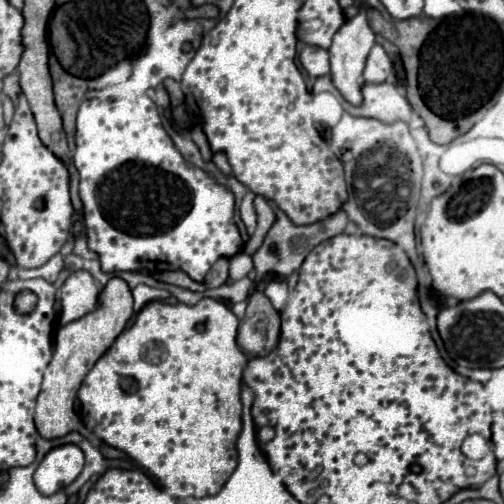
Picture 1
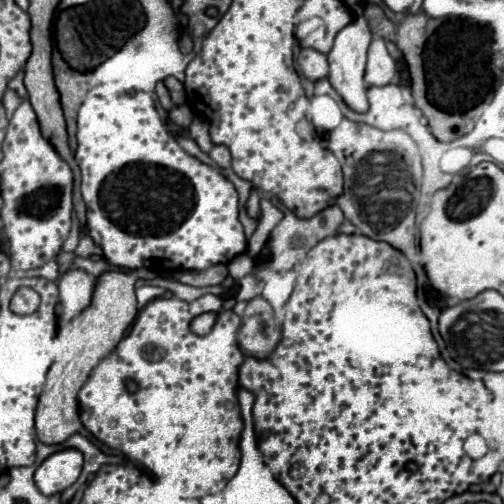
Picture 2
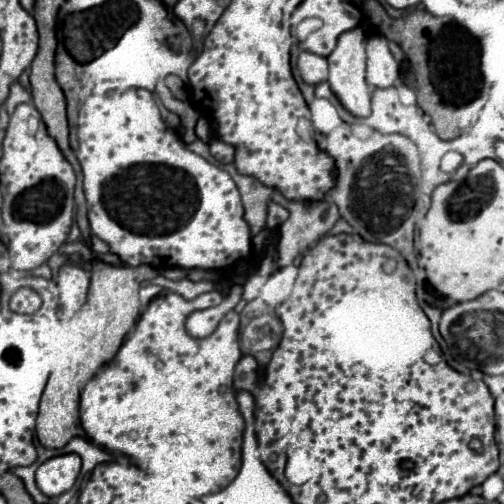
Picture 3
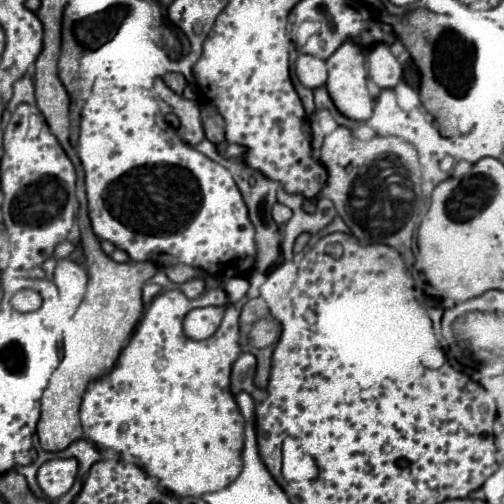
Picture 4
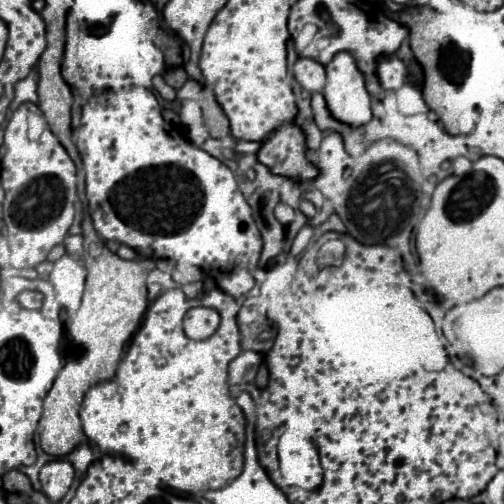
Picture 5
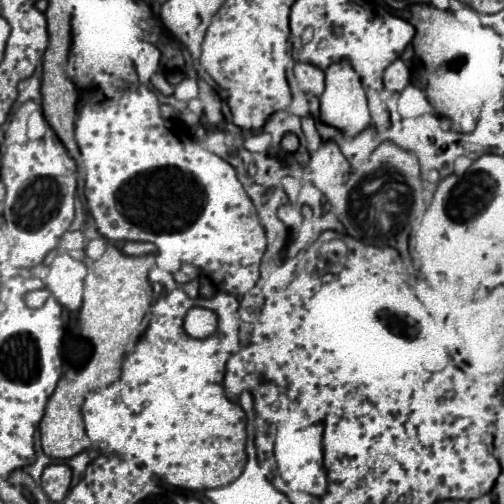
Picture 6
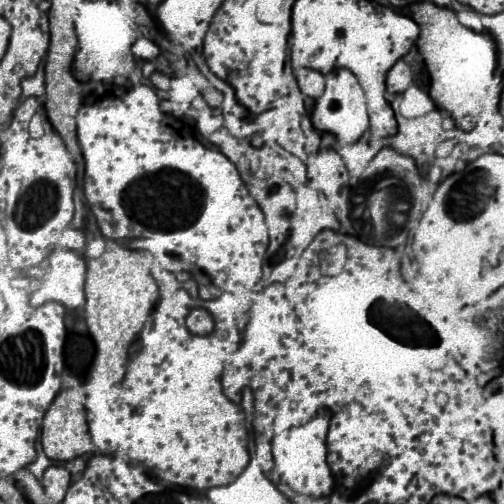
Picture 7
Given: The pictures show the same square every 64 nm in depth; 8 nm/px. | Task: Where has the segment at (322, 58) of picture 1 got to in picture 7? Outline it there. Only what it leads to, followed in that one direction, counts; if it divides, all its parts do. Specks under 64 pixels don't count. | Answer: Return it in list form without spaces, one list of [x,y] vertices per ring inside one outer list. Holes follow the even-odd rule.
[[[302,68],[296,72],[296,82],[298,82],[298,88],[304,96],[310,96],[310,98],[320,98],[322,92],[324,92],[324,76],[316,70],[308,70],[308,68]]]

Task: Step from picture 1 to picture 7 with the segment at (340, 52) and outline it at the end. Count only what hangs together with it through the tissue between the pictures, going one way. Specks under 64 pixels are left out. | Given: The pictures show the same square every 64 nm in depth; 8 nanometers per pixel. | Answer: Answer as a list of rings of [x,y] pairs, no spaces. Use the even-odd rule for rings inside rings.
[[[340,68],[340,70],[326,74],[326,90],[316,100],[316,106],[314,106],[310,118],[312,118],[312,126],[318,132],[334,134],[336,140],[342,144],[358,142],[364,136],[364,132],[368,130],[368,112],[366,112],[364,92],[362,92],[356,76],[350,70]]]

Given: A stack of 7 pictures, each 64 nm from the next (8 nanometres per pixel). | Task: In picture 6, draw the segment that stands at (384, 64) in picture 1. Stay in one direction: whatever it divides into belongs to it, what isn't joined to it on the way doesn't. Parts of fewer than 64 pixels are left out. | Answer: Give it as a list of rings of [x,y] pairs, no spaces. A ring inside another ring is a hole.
[[[402,60],[392,62],[384,72],[384,88],[390,92],[400,92],[410,84],[410,70]]]

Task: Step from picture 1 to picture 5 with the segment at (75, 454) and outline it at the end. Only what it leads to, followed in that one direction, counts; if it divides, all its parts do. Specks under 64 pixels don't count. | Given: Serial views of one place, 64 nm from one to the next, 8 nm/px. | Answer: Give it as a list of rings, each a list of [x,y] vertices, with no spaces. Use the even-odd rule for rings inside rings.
[[[54,460],[48,462],[40,470],[40,482],[42,482],[42,492],[50,500],[62,500],[64,494],[68,492],[70,484],[74,478],[74,468],[66,460]]]

